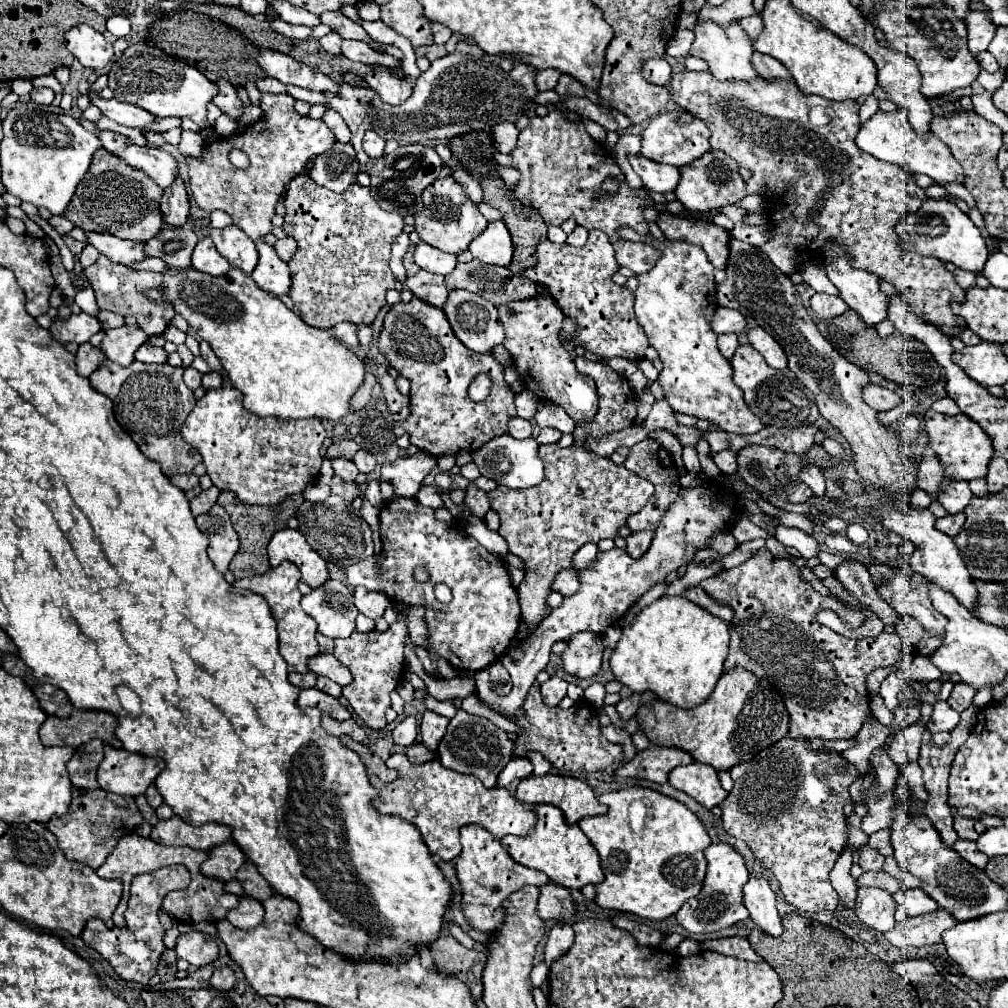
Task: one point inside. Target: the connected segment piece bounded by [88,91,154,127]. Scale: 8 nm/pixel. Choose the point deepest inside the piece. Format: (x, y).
(124, 113)

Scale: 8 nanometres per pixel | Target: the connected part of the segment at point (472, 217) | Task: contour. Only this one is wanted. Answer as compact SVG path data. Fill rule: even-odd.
M454 177L436 179L432 185L428 185L428 189L422 193L422 203L424 209L414 215L414 229L424 243L440 251L458 255L466 251L468 245L488 227L486 217L478 211L476 203L472 203L466 189Z

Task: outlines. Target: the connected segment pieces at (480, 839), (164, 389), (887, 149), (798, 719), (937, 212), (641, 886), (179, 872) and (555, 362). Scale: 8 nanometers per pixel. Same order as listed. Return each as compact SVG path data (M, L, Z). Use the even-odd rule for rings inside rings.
M464 825L460 829L460 843L462 843L462 853L456 859L456 873L462 885L462 911L476 931L488 933L488 931L494 931L502 923L504 919L502 901L510 897L510 893L526 885L540 887L548 879L544 873L538 873L536 869L518 865L506 853L502 843L478 825Z
M106 359L90 375L90 385L112 399L116 421L148 459L160 463L166 477L192 473L194 465L202 461L202 455L180 435L186 415L196 403L194 393L182 381L182 367L170 367L168 363L148 365L140 361L132 361L128 367L122 367Z
M900 109L894 111L894 113L878 111L872 119L862 123L862 127L856 135L856 145L864 153L868 153L868 155L872 155L880 161L886 161L886 163L892 161L892 163L898 163L898 165L910 169L912 173L924 173L940 185L944 185L944 183L964 183L962 167L958 165L958 161L954 161L954 155L950 153L950 149L946 149L946 145L942 145L942 141L938 141L938 137L934 133L928 133L928 135L920 137L912 129L906 111L900 111Z
M768 549L758 551L752 559L736 569L726 569L710 579L704 579L700 587L718 603L728 605L734 611L734 619L730 621L730 651L724 661L724 671L742 667L778 687L790 715L788 737L818 737L832 741L854 739L858 735L862 723L872 717L872 711L868 707L870 699L866 689L866 675L878 667L890 667L898 661L904 647L898 633L880 633L878 637L854 641L830 631L828 627L822 627L816 619L816 613L820 613L824 607L830 607L832 599L816 593L812 585L800 577L800 571L792 561L774 559Z
M928 199L922 205L922 211L908 213L898 225L896 233L902 237L902 247L910 247L922 255L932 255L944 263L954 263L958 269L964 271L982 271L984 263L988 259L988 247L984 237L980 235L978 227L968 219L966 213L962 213L954 203L950 201L934 201ZM910 237L914 245L906 245L904 239Z
M626 787L620 791L604 793L598 797L600 803L608 805L606 815L598 817L584 817L578 825L584 831L584 835L590 839L590 843L596 847L600 855L600 863L604 869L606 879L596 887L596 905L604 909L614 909L614 911L624 911L632 913L644 919L660 921L670 915L674 915L682 903L686 903L690 897L698 895L702 889L702 881L706 875L706 859L700 855L712 841L700 823L700 819L682 803L660 795L658 791L646 789L646 787ZM632 801L642 801L646 805L646 825L642 831L632 831L630 829L630 817L628 817L628 807Z
M168 865L168 867L156 869L154 873L134 877L130 903L124 913L126 927L108 929L100 919L88 919L80 937L84 939L86 945L96 949L114 967L114 971L120 975L120 979L146 985L156 975L158 959L160 959L162 951L166 949L166 945L162 941L164 927L158 919L158 911L162 907L162 899L166 897L166 893L180 889L178 885L190 885L190 873L184 865Z
M540 295L534 297L534 301L516 301L510 305L502 305L498 307L498 311L506 331L504 347L514 357L514 363L526 389L538 393L540 399L560 405L574 419L576 425L590 423L598 411L596 385L594 379L578 373L570 353L558 339L564 315L560 313L558 305L554 305L554 299L550 295Z

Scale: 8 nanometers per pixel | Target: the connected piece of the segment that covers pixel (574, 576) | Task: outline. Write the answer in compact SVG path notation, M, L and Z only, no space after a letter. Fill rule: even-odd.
M564 569L564 571L560 571L560 573L554 577L550 589L562 593L564 597L572 595L574 591L578 591L578 573L576 573L574 569L570 569L570 571Z

